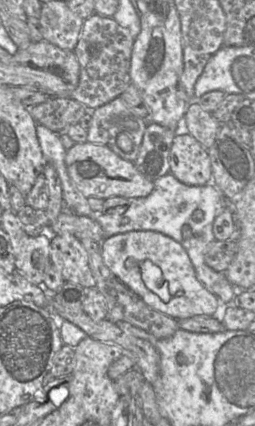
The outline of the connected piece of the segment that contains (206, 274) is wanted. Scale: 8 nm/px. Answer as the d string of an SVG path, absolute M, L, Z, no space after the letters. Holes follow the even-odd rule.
M168 173L154 181L153 191L148 196L129 201L128 208L122 215L101 213L97 216L103 233L110 235L117 232L151 230L171 237L184 247L197 278L205 288L219 301L230 305L238 290L228 281L225 273L213 270L204 260L206 248L216 240L213 234L213 221L226 209L227 199L224 194L213 183L202 186L187 185ZM197 210L203 212L202 220L194 219L194 212Z

